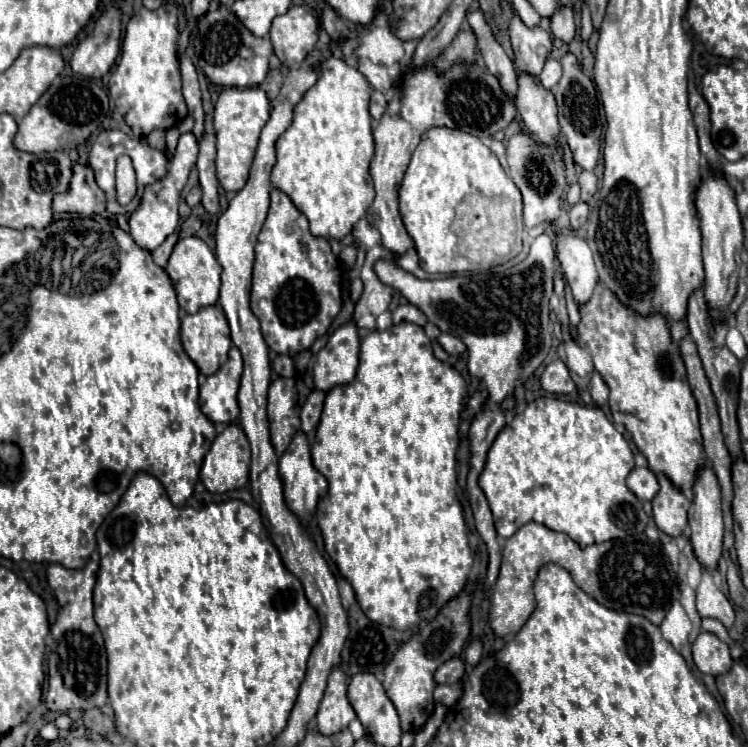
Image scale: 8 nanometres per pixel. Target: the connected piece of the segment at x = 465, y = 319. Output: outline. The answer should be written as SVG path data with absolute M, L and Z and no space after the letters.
M542 233L534 239L528 257L510 267L496 267L482 273L466 273L454 275L444 279L418 279L396 265L376 265L376 273L380 273L382 281L388 281L394 289L398 289L412 305L416 305L430 323L434 323L442 333L452 333L460 337L468 349L468 373L478 377L488 391L484 401L482 413L472 421L468 441L470 441L470 471L466 479L466 493L470 507L474 511L474 523L478 535L484 539L488 547L488 573L484 581L484 589L490 591L500 569L500 547L496 541L496 529L492 521L492 513L488 501L478 487L478 477L486 463L486 453L506 425L506 413L502 409L502 401L514 395L516 383L526 383L532 373L542 365L546 359L552 333L550 333L550 319L548 319L548 301L552 295L552 277L554 277L554 261L556 251L552 245L552 237Z

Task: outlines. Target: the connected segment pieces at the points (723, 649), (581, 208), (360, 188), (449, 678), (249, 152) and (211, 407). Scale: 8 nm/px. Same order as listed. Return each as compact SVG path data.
M700 633L692 647L692 653L694 653L694 663L702 673L716 677L728 673L732 667L728 645L712 633Z
M580 201L570 209L570 227L572 231L580 231L588 219L588 203Z
M340 57L324 59L320 71L322 75L316 85L304 95L300 105L296 105L292 125L280 135L276 143L278 161L272 169L272 185L284 191L296 209L306 215L310 221L310 233L314 237L340 241L352 231L352 227L374 201L372 179L368 173L370 161L374 157L372 117L368 113L372 87L356 67L348 67Z
M454 657L454 659L450 659L450 661L446 661L438 671L436 671L436 683L448 683L448 685L454 685L454 683L458 683L460 679L462 679L462 675L464 675L464 661L462 659L458 659L458 657Z
M260 87L248 89L224 89L214 107L214 131L216 131L216 177L220 171L220 185L226 191L240 191L248 181L248 171L254 159L258 137L270 117L270 101Z
M236 347L230 349L230 357L228 363L224 363L214 375L210 375L204 385L200 387L200 409L202 413L214 421L214 423L234 423L240 415L240 407L238 407L238 387L240 387L240 371L242 371L242 355Z

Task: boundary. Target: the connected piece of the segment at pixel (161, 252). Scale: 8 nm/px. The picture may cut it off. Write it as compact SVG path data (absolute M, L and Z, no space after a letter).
M176 229L172 235L168 235L168 237L166 237L166 241L164 241L160 247L156 247L156 249L152 251L152 257L154 257L156 265L166 267L168 257L170 257L170 253L172 253L172 249L174 249L176 241L178 241L178 231L180 231L180 229Z

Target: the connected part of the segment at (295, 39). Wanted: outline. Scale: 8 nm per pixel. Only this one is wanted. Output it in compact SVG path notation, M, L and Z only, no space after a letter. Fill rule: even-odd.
M294 5L276 17L270 27L270 41L282 65L292 67L306 59L318 43L318 17L308 5Z

